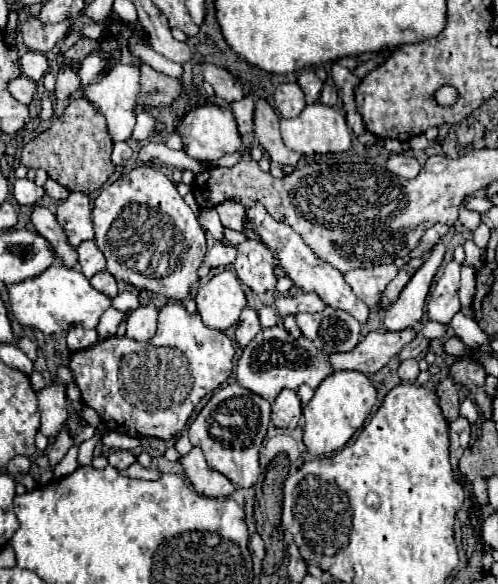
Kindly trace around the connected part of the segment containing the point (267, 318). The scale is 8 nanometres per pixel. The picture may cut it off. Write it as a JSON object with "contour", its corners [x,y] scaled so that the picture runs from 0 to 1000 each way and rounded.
{"contour":[[[526,524],[526,527],[518,531],[518,541],[522,541],[522,555],[526,555],[526,562],[554,558],[554,551],[558,551],[554,531],[550,531],[546,524]]]}

